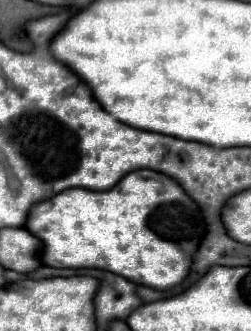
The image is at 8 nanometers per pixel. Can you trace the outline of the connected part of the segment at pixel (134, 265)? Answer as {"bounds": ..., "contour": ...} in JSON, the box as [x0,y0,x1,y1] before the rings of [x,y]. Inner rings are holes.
{"bounds":[24,170,206,290],"contour":[[[134,170],[116,184],[118,186],[112,186],[106,192],[68,188],[30,208],[24,228],[42,242],[42,262],[54,268],[108,270],[118,276],[124,276],[134,284],[150,286],[156,290],[166,290],[180,284],[190,270],[190,254],[198,248],[206,232],[198,204],[188,198],[188,194],[172,178],[154,170]]]}

